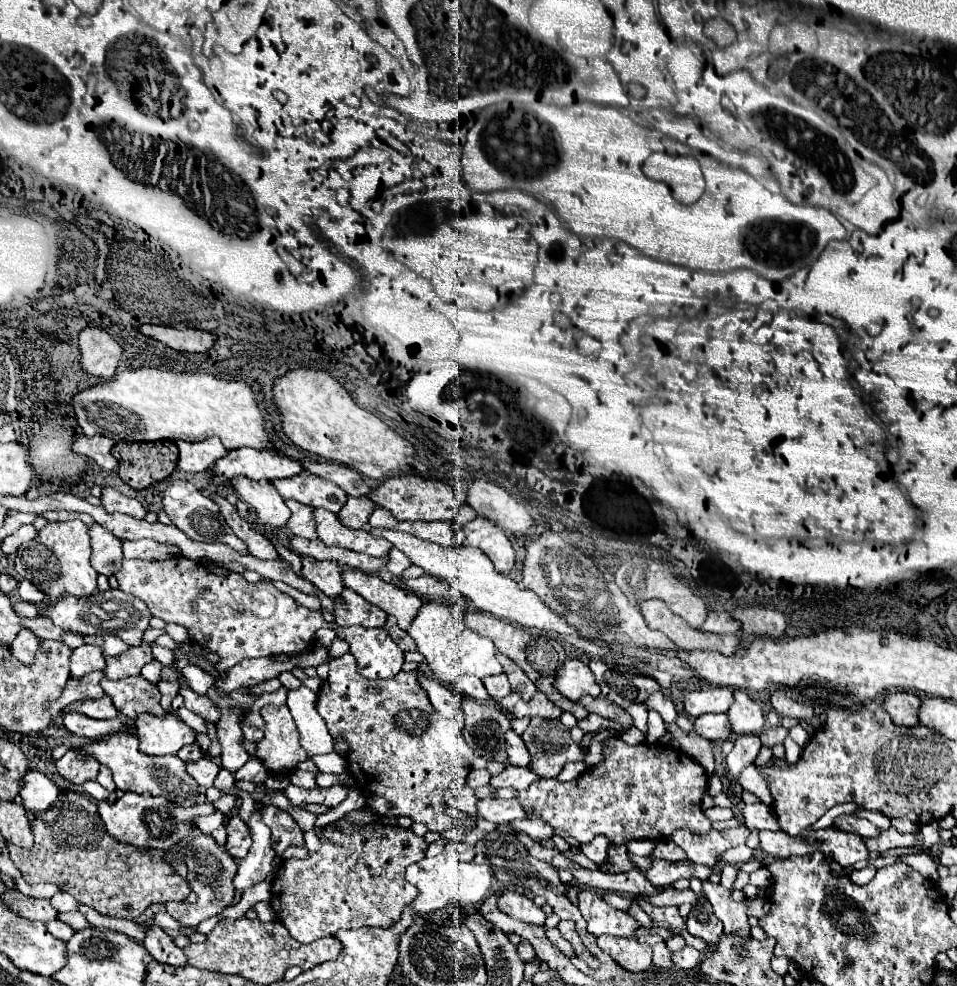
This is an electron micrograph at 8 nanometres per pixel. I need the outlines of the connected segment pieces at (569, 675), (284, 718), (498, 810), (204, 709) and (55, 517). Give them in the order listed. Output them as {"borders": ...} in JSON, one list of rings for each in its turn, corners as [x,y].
{"borders":[[[[567,659],[563,671],[557,673],[555,687],[571,701],[579,701],[583,695],[599,697],[601,689],[595,681],[595,675],[589,671],[589,665],[579,659]]],[[[265,705],[261,715],[265,719],[265,737],[257,743],[255,757],[259,757],[269,771],[281,773],[305,761],[307,753],[299,745],[299,729],[287,705]]],[[[481,799],[477,803],[477,811],[479,811],[479,815],[483,819],[487,819],[487,821],[491,821],[495,825],[509,823],[509,821],[525,817],[523,807],[515,799],[509,799],[509,801],[503,801],[503,799]]],[[[181,683],[179,693],[185,697],[185,707],[187,707],[189,711],[193,711],[195,715],[203,717],[203,719],[209,721],[209,723],[217,723],[217,721],[219,721],[221,713],[215,709],[215,705],[211,703],[211,699],[207,699],[207,695],[197,695],[195,691],[191,691],[191,689],[187,687],[187,683]]],[[[47,511],[41,515],[41,517],[45,517],[50,522],[54,521],[68,521],[70,519],[80,519],[83,523],[87,523],[89,527],[91,527],[91,523],[93,523],[93,519],[89,517],[89,515],[83,515],[83,513],[77,512],[68,512],[68,511]]]]}

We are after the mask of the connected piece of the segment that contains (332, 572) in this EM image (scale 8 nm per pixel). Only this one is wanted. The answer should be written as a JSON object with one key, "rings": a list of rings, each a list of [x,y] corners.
{"rings":[[[303,557],[303,577],[327,597],[337,597],[345,589],[341,569],[335,561],[317,561],[313,557]]]}

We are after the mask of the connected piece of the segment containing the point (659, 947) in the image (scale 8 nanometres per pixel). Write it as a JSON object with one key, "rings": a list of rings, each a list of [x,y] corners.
{"rings":[[[647,935],[647,937],[639,937],[637,941],[651,945],[651,949],[653,949],[653,965],[657,969],[669,969],[671,967],[671,963],[673,963],[671,961],[671,953],[669,953],[669,949],[665,947],[665,943],[659,937]]]}

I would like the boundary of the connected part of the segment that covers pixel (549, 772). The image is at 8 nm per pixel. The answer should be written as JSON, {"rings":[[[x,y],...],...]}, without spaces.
{"rings":[[[535,717],[521,737],[531,753],[529,769],[543,779],[557,777],[565,761],[579,761],[583,757],[569,729],[559,719]]]}

